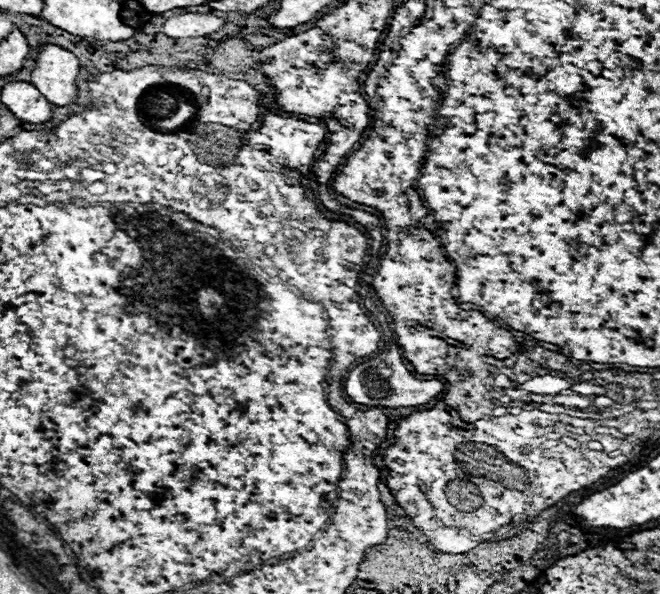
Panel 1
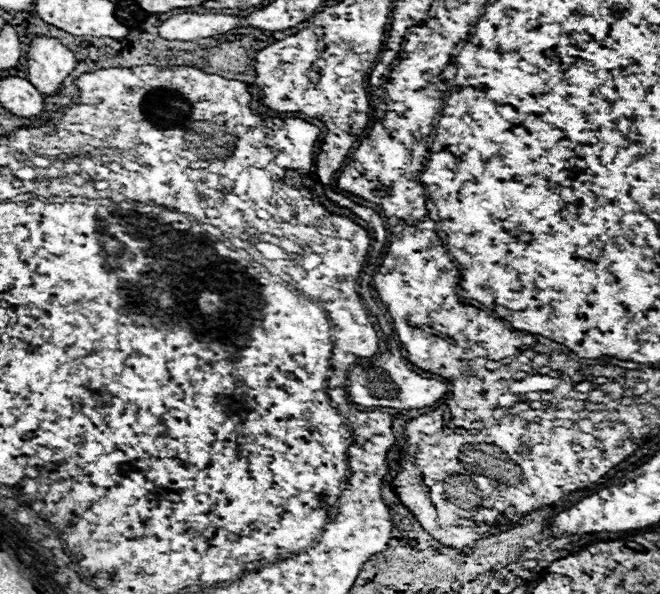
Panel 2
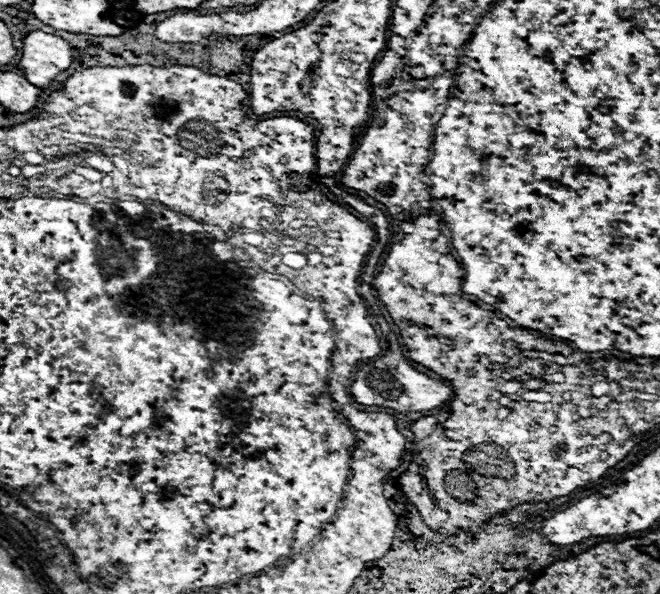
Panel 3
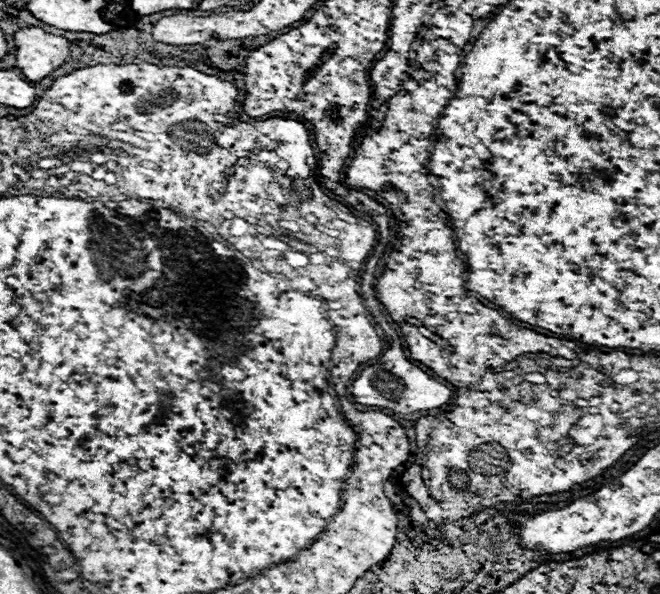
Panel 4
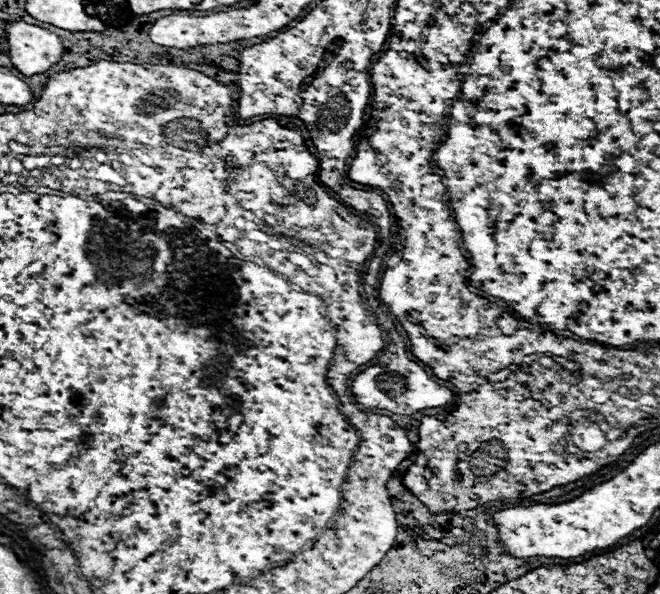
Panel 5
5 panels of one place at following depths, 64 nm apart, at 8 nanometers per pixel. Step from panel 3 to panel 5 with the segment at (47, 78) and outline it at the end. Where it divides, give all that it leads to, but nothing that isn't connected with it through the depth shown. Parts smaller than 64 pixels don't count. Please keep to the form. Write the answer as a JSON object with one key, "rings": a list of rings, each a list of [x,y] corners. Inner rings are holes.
{"rings":[[[10,22],[6,24],[6,32],[12,66],[26,76],[46,72],[64,56],[62,40],[40,26]]]}

